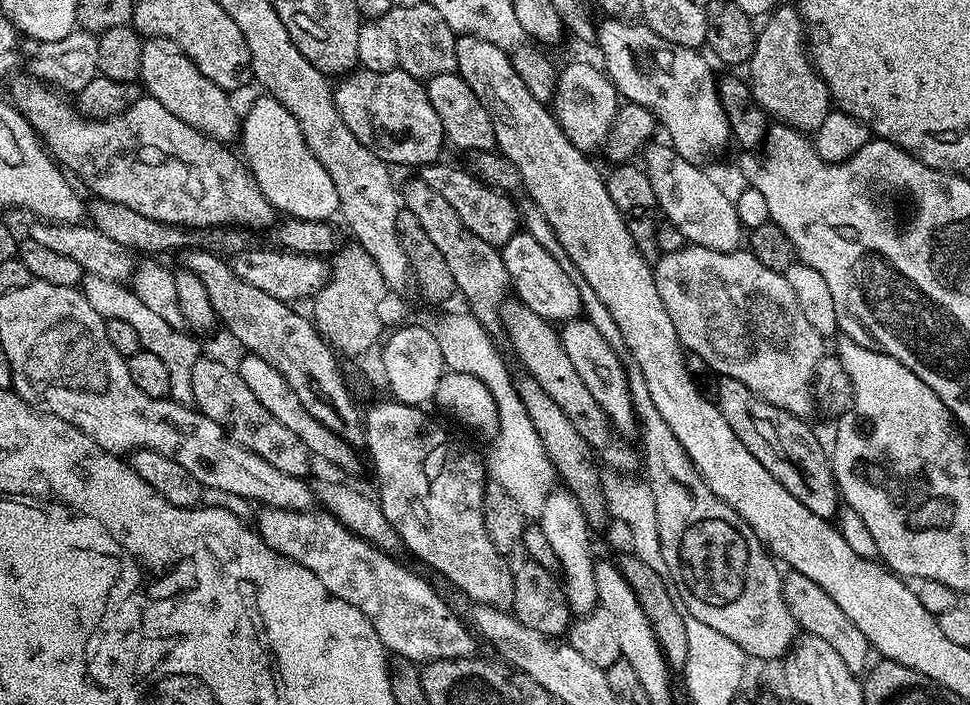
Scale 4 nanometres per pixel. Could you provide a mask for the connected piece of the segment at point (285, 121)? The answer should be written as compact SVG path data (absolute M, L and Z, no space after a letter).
M260 94L249 106L248 113L243 113L238 140L244 143L242 159L255 178L258 190L262 190L277 213L291 219L322 221L331 221L337 215L338 190L334 190L334 182L330 182L330 174L326 174L322 162L310 154L302 130L294 122L294 114L282 102Z

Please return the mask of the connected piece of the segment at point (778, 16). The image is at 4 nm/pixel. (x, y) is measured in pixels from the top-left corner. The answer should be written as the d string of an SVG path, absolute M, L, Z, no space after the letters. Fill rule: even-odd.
M777 6L772 9L770 15L761 24L764 25L759 25L756 33L754 54L746 65L748 86L751 88L758 106L762 106L762 110L767 112L773 121L787 124L788 127L794 128L798 132L815 134L818 126L822 126L823 120L826 119L826 114L833 111L834 105L826 82L818 75L809 57L804 19L795 7Z

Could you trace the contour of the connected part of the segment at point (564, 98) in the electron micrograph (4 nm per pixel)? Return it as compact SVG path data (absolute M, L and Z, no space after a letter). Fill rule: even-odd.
M576 60L565 68L559 69L556 78L556 94L554 97L554 115L560 123L560 129L585 154L599 149L607 141L616 109L618 107L618 93L608 78L608 73L587 64L584 60Z

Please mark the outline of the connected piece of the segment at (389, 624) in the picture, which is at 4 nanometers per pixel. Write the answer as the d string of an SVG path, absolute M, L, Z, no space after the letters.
M261 507L254 527L278 554L298 562L298 566L306 566L332 596L358 606L389 653L427 662L457 660L477 651L478 642L469 627L464 626L455 610L426 581L403 568L375 544L356 536L335 517L320 510L295 512Z

